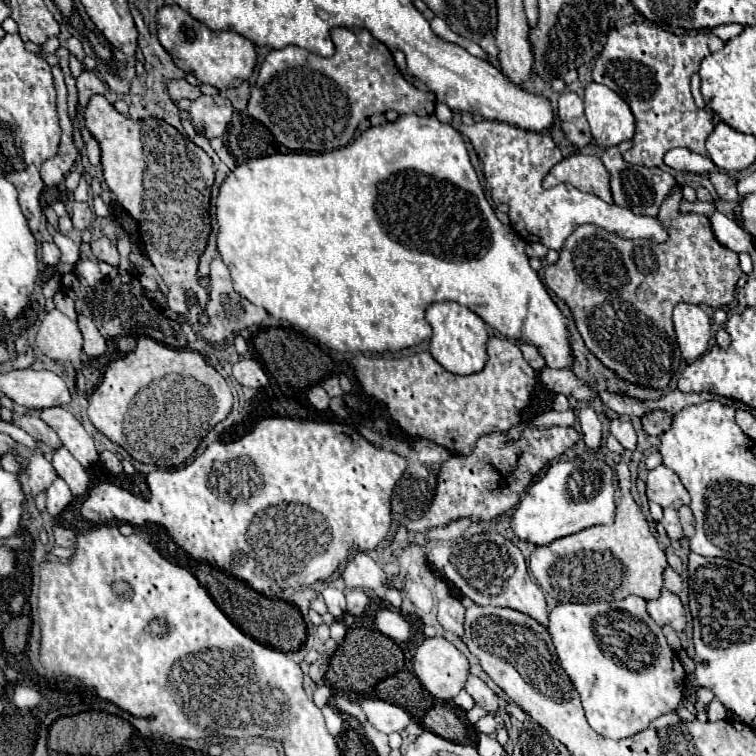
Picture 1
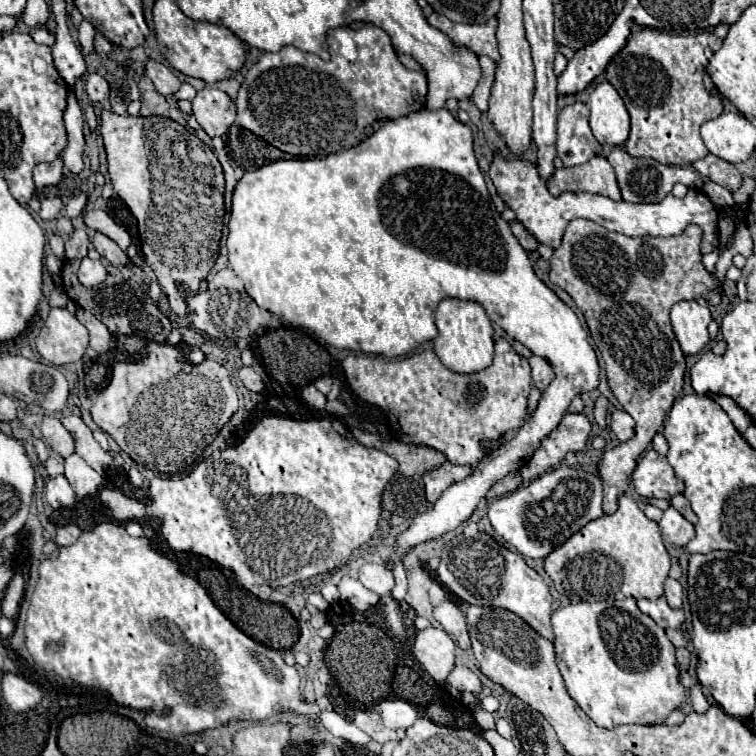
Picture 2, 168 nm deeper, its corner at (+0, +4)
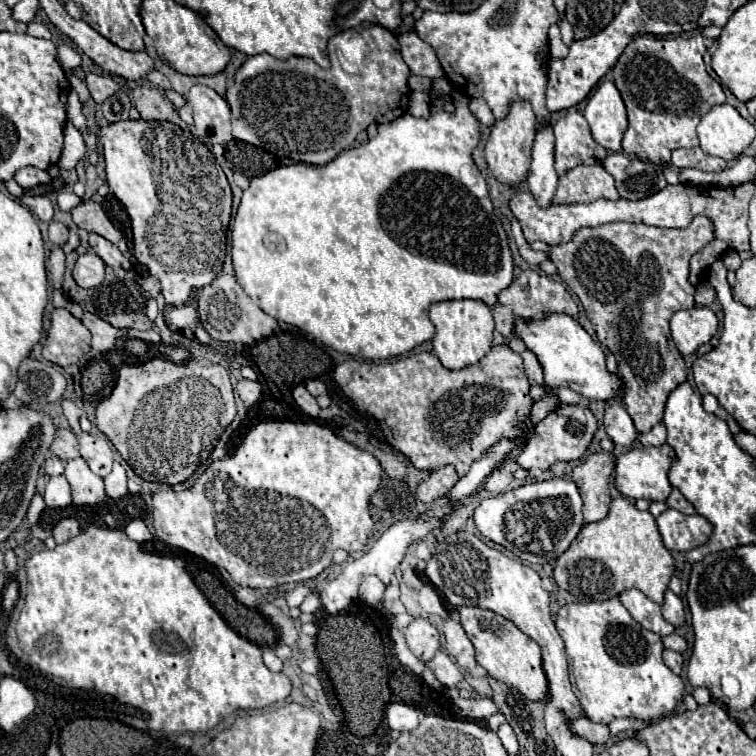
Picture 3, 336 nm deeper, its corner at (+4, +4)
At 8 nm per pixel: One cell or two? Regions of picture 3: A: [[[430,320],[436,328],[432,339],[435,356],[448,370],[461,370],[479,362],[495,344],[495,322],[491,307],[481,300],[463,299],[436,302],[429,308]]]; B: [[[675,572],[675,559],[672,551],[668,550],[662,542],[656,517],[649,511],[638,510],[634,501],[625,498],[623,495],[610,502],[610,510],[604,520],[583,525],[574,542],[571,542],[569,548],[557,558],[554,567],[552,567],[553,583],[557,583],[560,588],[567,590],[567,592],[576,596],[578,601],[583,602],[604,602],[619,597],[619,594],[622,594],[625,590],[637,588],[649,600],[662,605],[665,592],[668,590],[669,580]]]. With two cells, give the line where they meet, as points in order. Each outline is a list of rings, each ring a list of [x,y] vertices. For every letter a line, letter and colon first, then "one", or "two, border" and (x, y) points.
A: one
B: one

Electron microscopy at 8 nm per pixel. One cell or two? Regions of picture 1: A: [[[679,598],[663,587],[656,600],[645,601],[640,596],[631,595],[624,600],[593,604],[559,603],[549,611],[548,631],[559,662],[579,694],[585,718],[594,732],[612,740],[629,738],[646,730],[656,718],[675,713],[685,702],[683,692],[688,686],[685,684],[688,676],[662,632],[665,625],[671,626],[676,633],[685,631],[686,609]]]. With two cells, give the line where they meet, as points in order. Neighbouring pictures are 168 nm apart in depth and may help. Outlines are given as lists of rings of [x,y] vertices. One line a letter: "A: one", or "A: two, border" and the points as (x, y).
A: two, border (646, 601), (646, 612), (661, 627)

